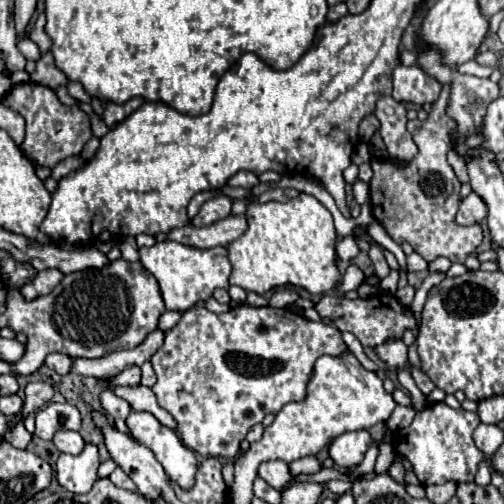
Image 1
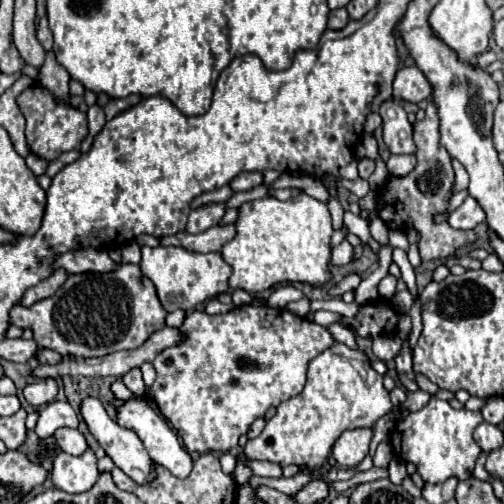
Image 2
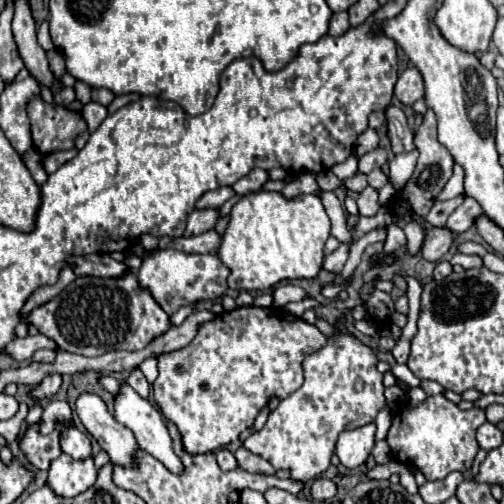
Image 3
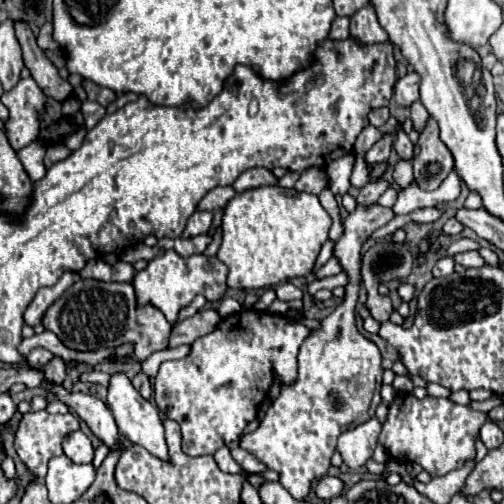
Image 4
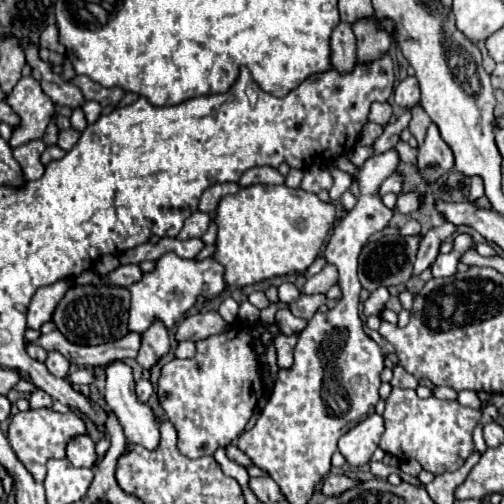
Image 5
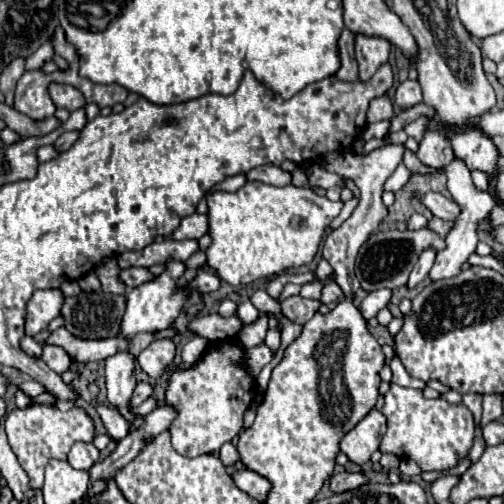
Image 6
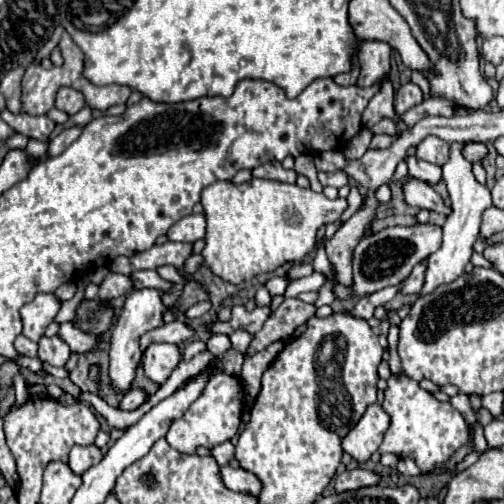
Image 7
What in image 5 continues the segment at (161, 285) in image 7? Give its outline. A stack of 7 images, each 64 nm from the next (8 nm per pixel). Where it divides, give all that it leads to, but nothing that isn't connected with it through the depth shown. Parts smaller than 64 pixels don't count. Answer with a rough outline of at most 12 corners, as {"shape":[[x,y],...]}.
{"shape":[[126,264],[108,274],[110,284],[130,288],[144,274]]}

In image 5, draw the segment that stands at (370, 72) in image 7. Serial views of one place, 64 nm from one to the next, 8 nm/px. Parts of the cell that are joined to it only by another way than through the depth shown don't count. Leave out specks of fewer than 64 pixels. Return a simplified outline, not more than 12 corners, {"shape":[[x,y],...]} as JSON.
{"shape":[[358,20],[356,58],[380,60],[392,44],[388,32]]}

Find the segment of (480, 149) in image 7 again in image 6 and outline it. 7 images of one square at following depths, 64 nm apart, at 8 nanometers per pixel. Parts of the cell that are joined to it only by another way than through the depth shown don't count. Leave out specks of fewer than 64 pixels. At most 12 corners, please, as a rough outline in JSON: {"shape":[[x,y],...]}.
{"shape":[[480,130],[446,132],[470,170],[492,172],[496,146]]}

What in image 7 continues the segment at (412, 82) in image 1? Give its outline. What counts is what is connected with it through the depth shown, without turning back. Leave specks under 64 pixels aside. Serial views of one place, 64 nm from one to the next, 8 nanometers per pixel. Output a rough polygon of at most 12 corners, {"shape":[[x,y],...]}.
{"shape":[[412,82],[396,92],[396,114],[420,104],[422,90]]}

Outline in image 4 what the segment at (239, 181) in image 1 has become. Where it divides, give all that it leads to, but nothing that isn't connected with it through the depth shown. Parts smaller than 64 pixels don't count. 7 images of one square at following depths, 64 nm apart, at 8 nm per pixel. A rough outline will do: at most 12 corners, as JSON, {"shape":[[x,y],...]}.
{"shape":[[250,168],[234,182],[234,190],[276,184],[268,168]]}

